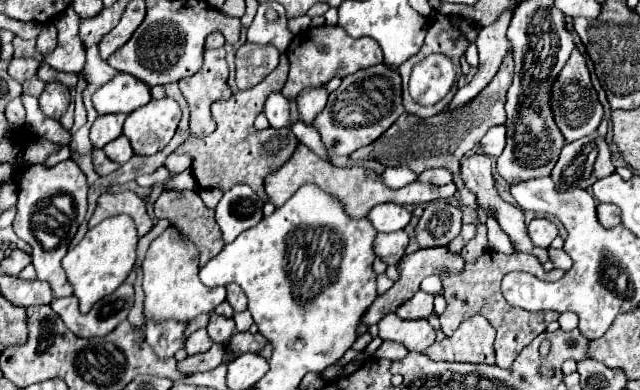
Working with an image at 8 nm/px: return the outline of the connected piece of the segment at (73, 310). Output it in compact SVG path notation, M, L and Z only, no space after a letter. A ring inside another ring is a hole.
M123 282L117 292L95 302L87 314L79 310L79 300L75 296L53 298L49 306L61 316L73 334L81 338L95 338L113 332L127 318L133 308L133 298L133 286Z

